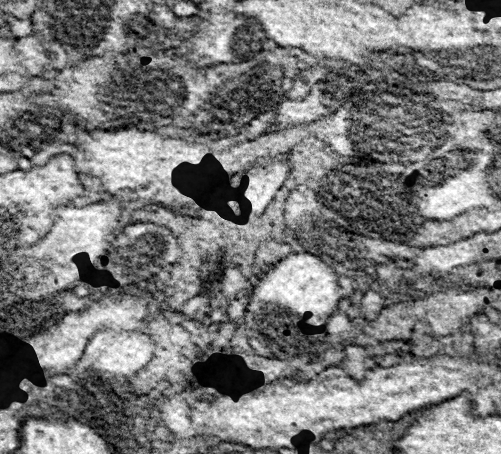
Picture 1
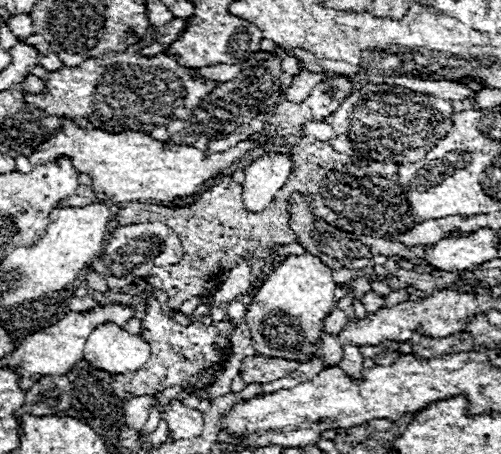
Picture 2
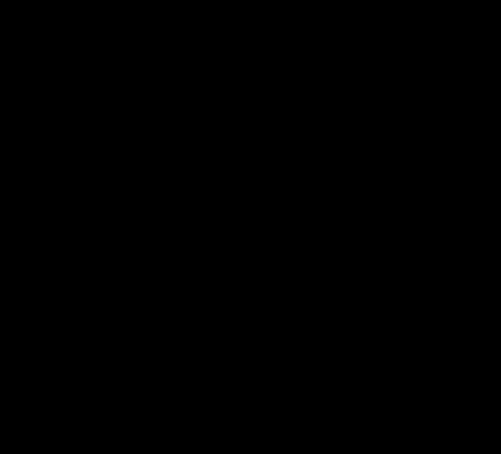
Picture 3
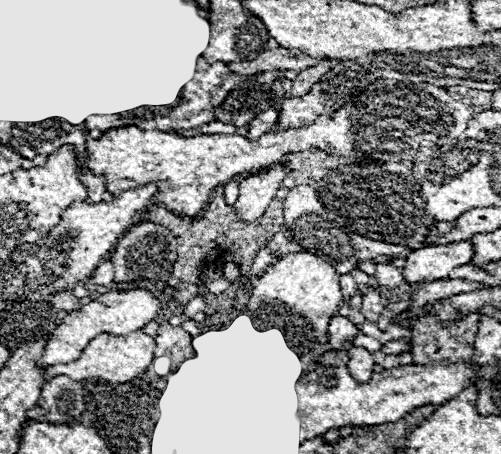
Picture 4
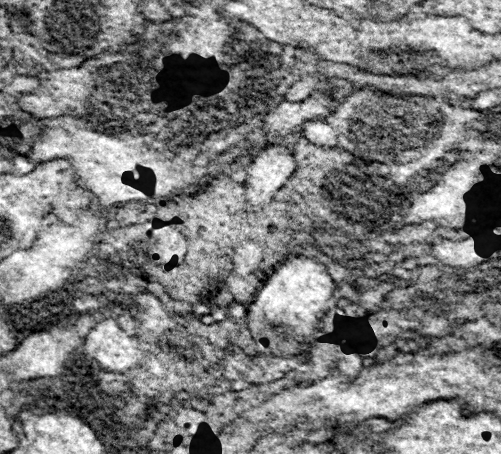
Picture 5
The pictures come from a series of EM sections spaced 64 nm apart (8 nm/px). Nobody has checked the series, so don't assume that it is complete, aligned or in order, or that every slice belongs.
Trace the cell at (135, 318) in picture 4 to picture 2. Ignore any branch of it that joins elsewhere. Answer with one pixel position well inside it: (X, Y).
(51, 352)

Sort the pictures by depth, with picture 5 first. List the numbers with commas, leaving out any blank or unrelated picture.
5, 2, 1, 4

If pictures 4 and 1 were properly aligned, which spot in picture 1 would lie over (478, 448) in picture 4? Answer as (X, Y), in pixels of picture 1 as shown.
(478, 448)

